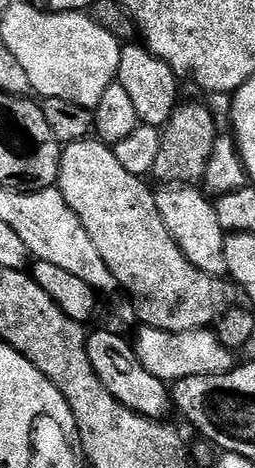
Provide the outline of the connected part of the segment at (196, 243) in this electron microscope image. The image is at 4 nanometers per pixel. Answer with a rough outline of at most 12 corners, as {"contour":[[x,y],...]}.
{"contour":[[195,185],[162,186],[157,211],[185,259],[228,272],[228,234]]}

